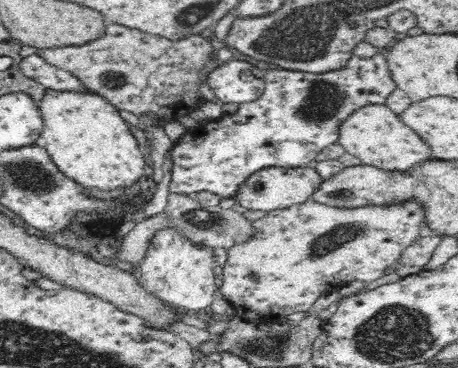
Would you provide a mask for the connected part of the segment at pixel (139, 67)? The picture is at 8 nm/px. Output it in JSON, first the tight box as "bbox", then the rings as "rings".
{"bbox":[38,24,220,122],"rings":[[[108,24],[104,36],[90,40],[80,46],[44,47],[38,54],[48,63],[75,76],[84,91],[97,92],[111,102],[119,110],[130,114],[146,116],[152,114],[158,120],[178,122],[178,118],[190,115],[205,102],[200,88],[207,82],[210,72],[220,66],[214,58],[214,46],[217,43],[206,35],[191,35],[180,41],[150,35],[138,30],[124,28],[120,24]]]}

